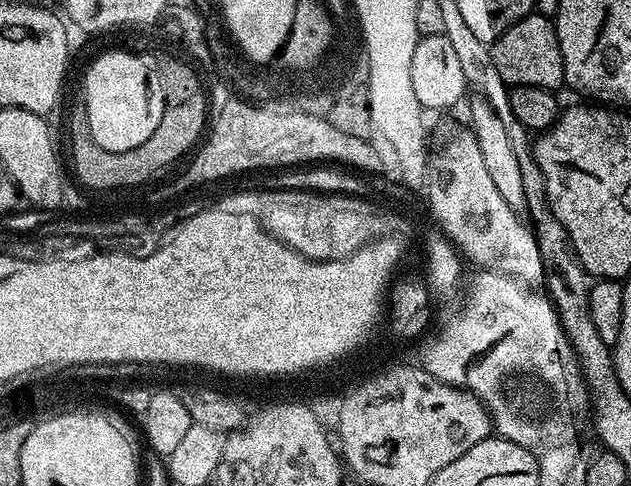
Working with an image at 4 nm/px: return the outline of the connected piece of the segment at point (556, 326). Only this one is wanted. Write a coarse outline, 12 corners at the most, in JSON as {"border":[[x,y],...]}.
{"border":[[477,274],[421,351],[497,437],[575,442],[590,394],[551,297]]}

